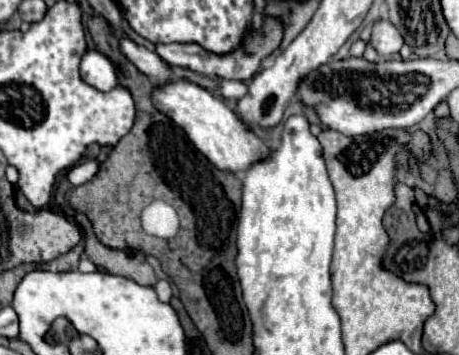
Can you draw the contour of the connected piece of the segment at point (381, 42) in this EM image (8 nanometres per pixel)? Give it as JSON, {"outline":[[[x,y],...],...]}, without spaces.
{"outline":[[[378,20],[372,26],[372,34],[370,34],[370,44],[374,46],[374,50],[380,56],[394,56],[398,54],[398,50],[404,44],[404,38],[400,36],[400,32],[396,32],[396,28],[392,28],[392,24],[388,20]]]}

